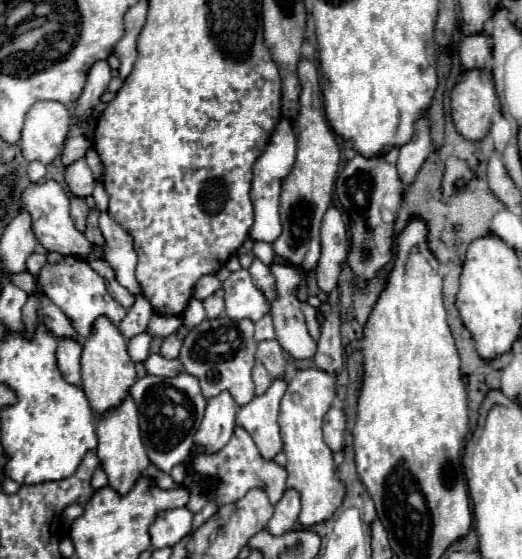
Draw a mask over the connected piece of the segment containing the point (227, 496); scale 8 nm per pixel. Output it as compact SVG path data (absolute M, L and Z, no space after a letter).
M235 427L235 433L233 433L231 441L221 451L211 453L211 455L193 457L193 461L189 465L189 471L197 471L197 473L203 473L209 479L213 479L209 489L215 493L217 505L239 501L241 497L247 495L249 489L255 489L255 487L265 489L269 501L273 505L277 505L277 501L285 493L285 481L287 481L287 471L283 467L279 467L275 461L265 461L261 457L261 453L257 451L257 445L253 443L251 435L241 427Z

